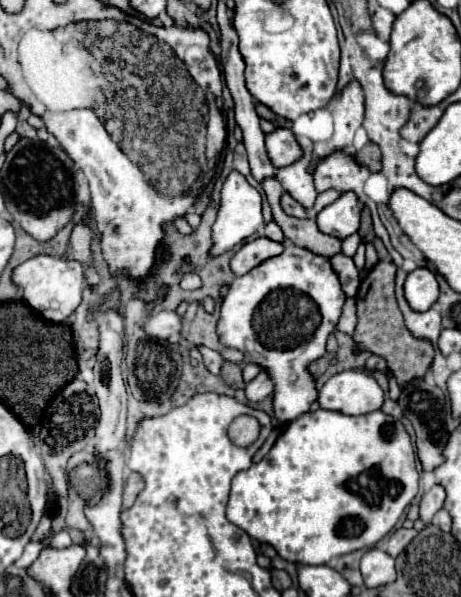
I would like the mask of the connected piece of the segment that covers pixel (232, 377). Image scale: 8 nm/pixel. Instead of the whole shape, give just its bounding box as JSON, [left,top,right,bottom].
[219,362,245,388]

